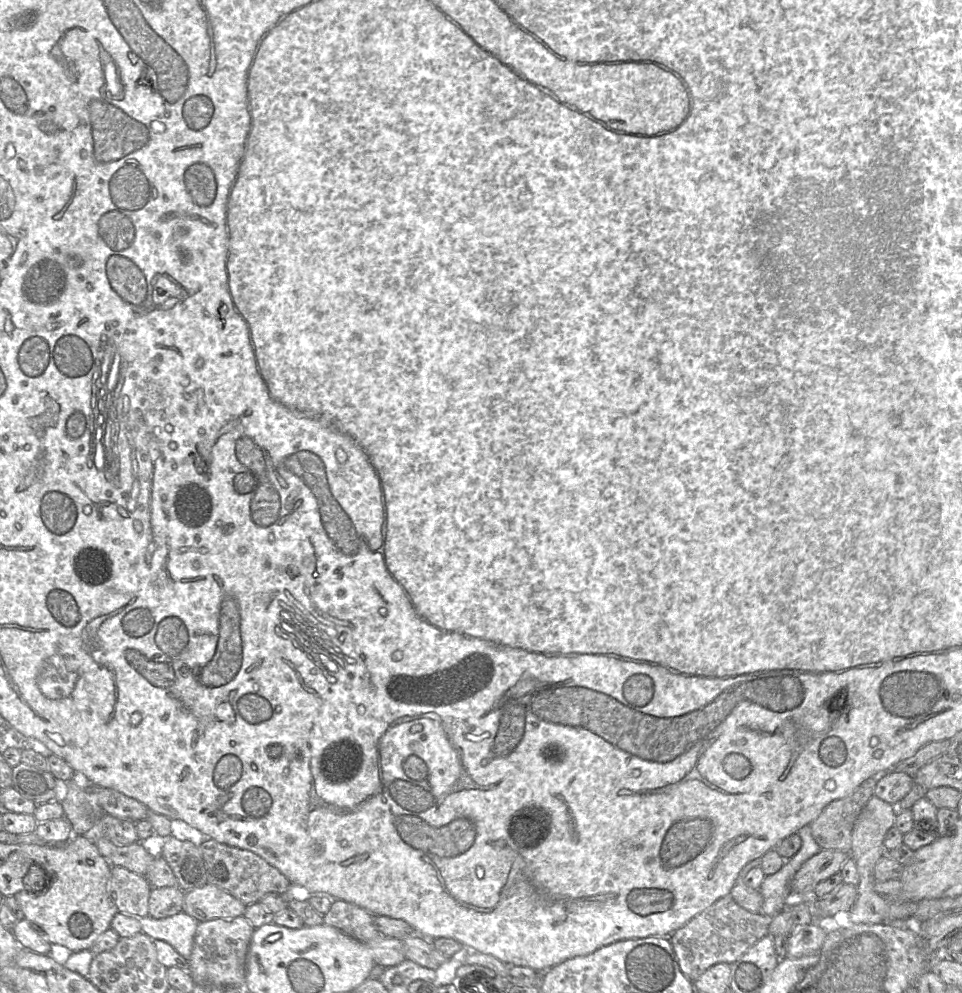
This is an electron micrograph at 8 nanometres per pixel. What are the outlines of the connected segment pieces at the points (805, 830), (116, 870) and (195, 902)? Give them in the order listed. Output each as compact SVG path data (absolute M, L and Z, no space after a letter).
M810 825L803 826L797 833L802 840L798 852L785 860L783 866L776 873L765 876L758 888L763 897L761 913L771 919L789 904L813 900L810 897L793 897L790 884L802 864L820 852L822 848L813 838Z
M121 866L111 867L111 897L119 912L133 916L147 916L151 889L152 886L145 876Z
M207 883L185 892L183 911L198 922L242 916L246 906L234 896Z

